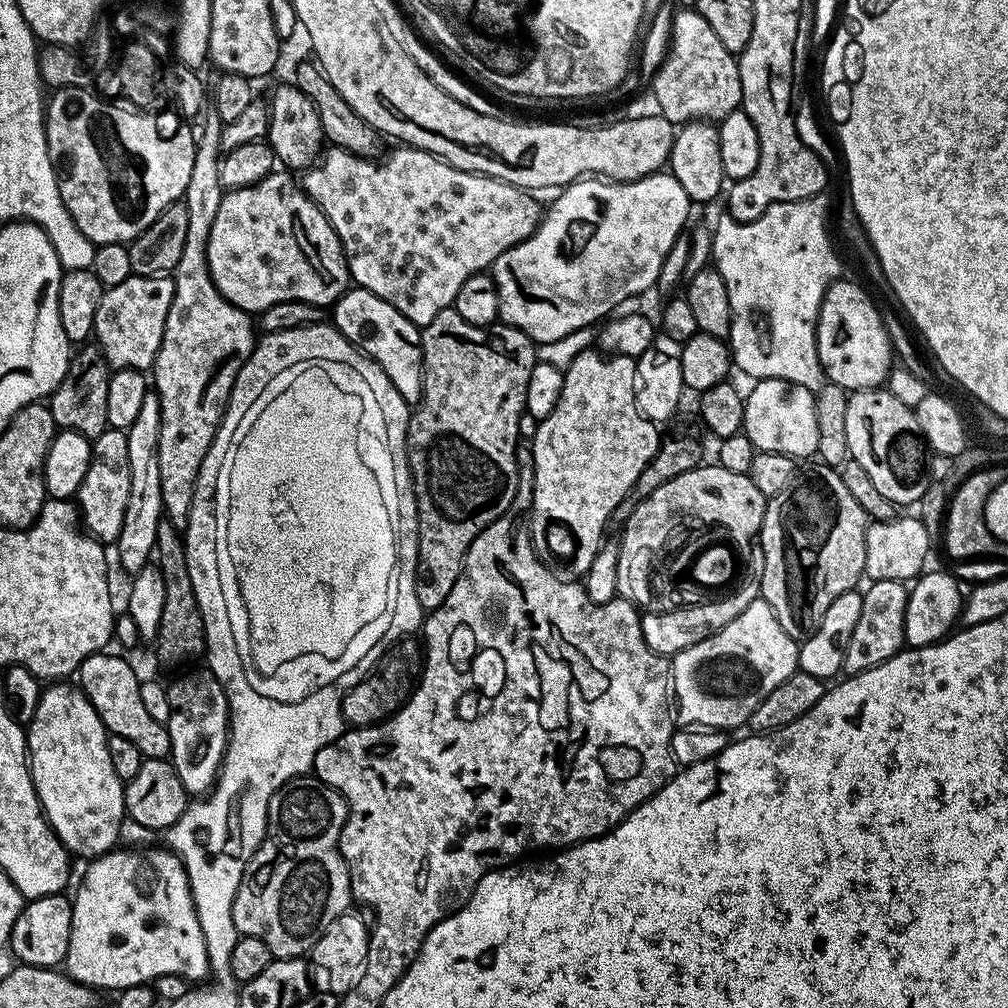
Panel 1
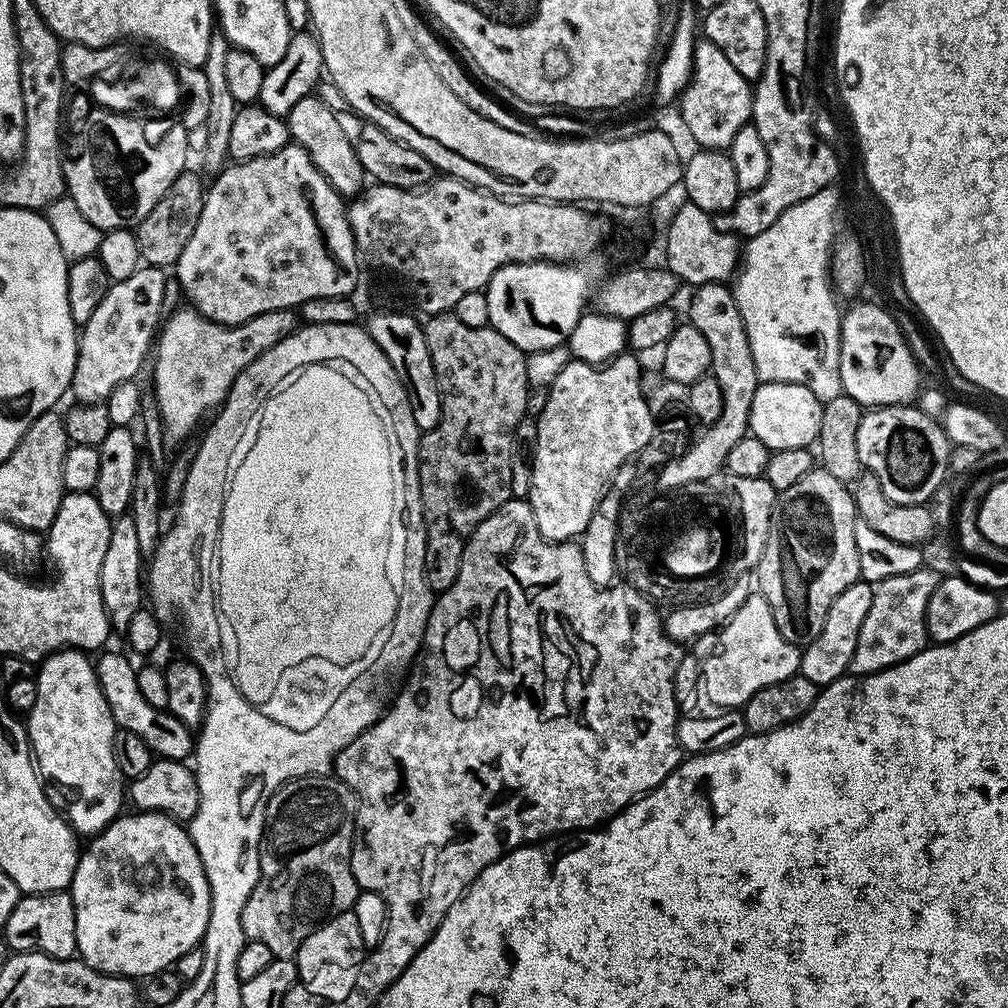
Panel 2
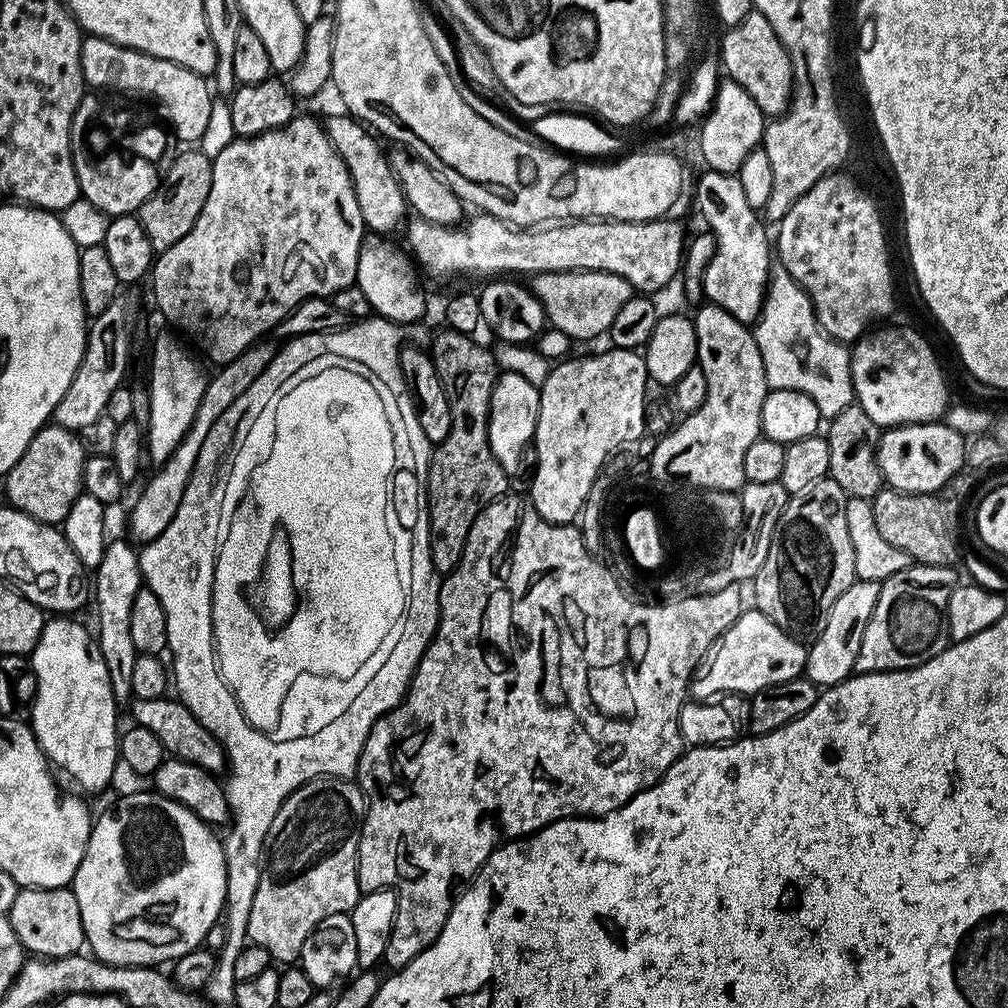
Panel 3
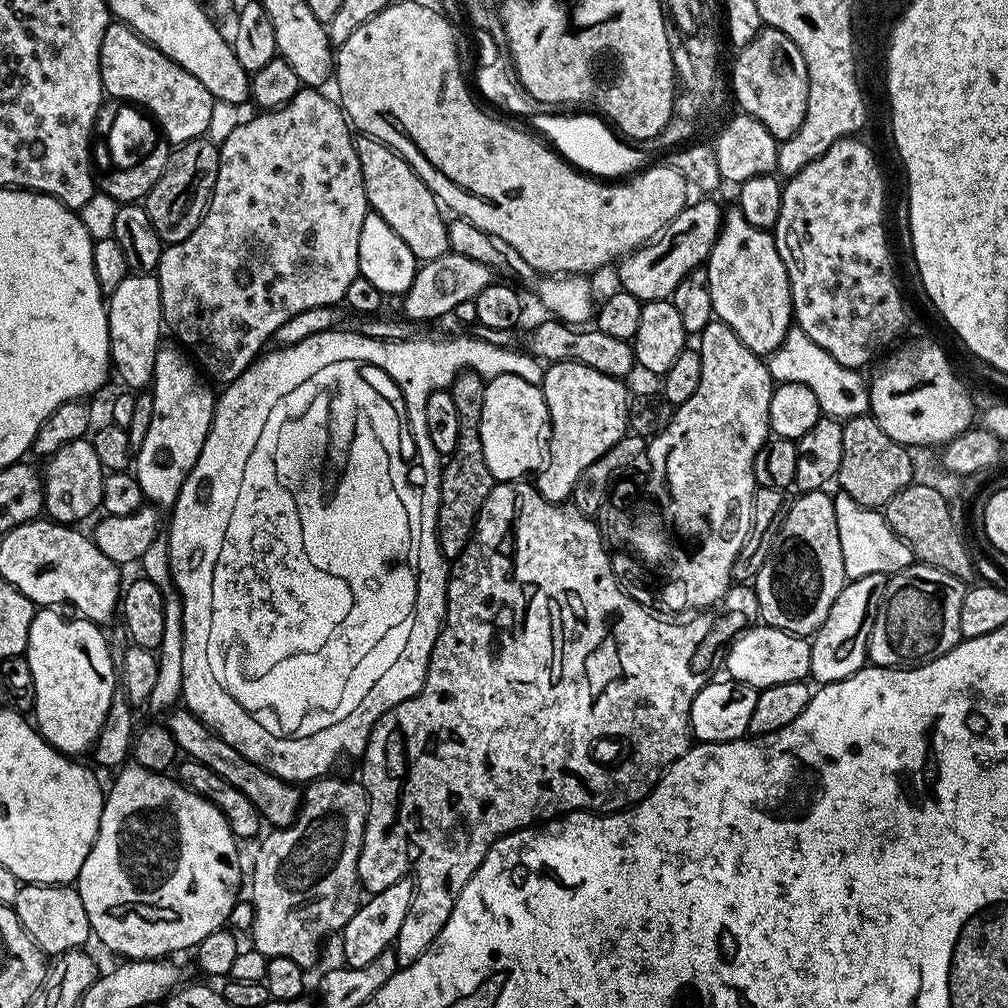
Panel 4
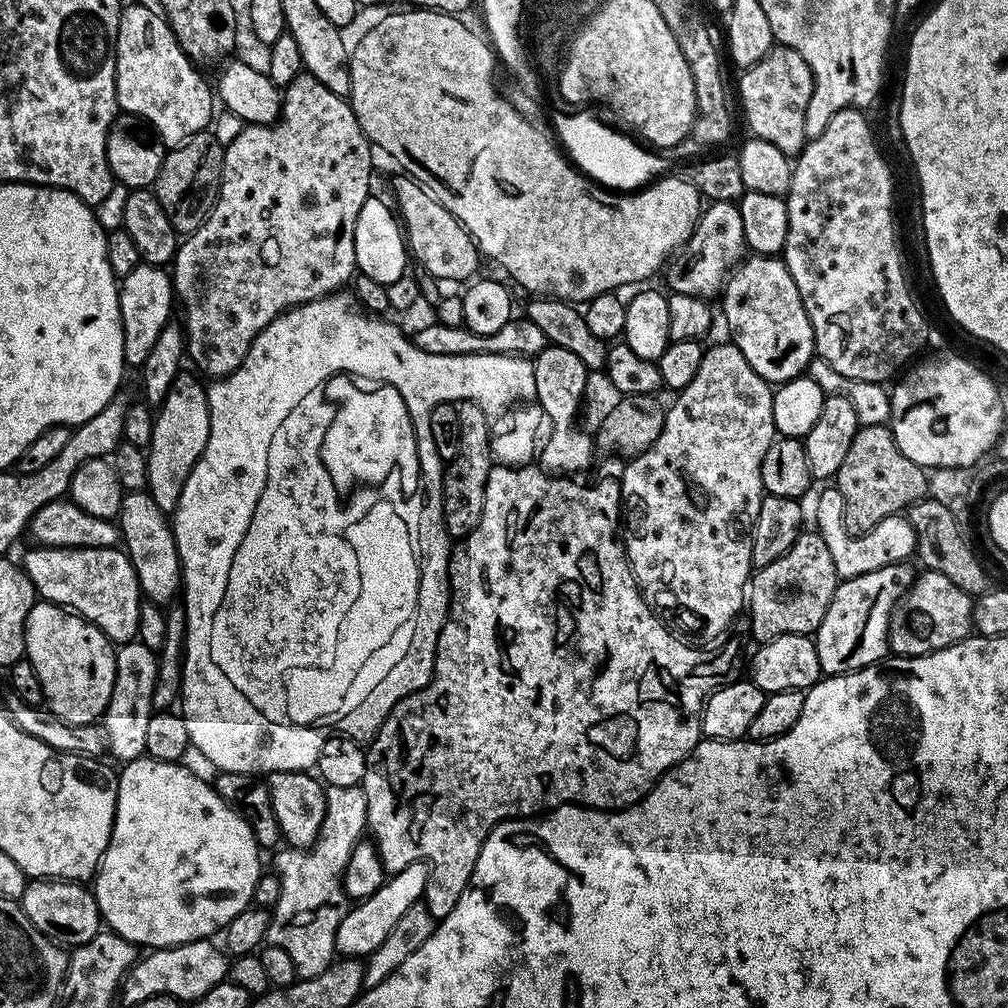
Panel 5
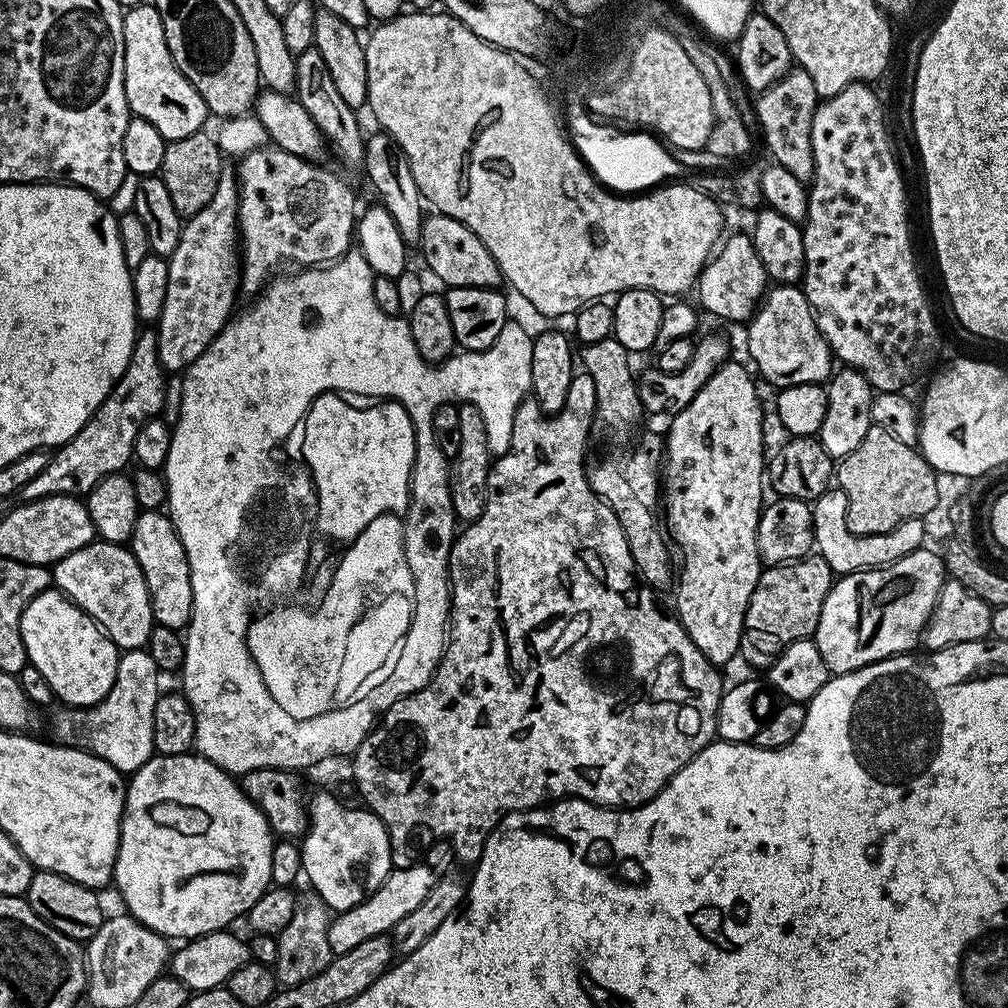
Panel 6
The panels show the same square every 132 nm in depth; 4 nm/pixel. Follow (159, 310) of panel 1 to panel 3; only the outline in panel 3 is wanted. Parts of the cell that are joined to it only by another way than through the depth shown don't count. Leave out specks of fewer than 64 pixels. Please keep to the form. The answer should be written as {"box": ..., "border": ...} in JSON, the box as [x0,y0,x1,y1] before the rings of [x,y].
{"box":[52,298,132,434],"border":[[[118,298],[102,310],[92,321],[88,330],[88,340],[84,344],[82,362],[70,382],[66,386],[66,394],[62,394],[62,402],[58,402],[52,411],[52,420],[58,426],[79,434],[86,426],[91,426],[99,416],[104,415],[106,402],[110,402],[110,394],[125,383],[124,375],[128,372],[128,355],[132,352],[132,308]]]}

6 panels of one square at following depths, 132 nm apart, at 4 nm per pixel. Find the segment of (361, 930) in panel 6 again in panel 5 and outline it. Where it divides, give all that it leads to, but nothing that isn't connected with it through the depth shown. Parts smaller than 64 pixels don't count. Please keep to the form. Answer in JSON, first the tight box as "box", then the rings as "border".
{"box":[336,860,430,958],"border":[[[419,860],[403,868],[401,872],[393,872],[385,879],[384,884],[374,894],[359,901],[355,906],[349,907],[342,922],[338,926],[336,935],[336,951],[344,958],[366,958],[382,942],[386,942],[386,934],[394,930],[398,918],[410,910],[410,906],[421,903],[430,868],[425,861]]]}

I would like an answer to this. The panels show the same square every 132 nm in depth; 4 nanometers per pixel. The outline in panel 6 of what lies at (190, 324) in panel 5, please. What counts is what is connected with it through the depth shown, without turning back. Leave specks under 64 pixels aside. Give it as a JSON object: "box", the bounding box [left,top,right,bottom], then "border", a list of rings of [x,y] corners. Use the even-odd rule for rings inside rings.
{"box":[238,48,365,294],"border":[[[317,48],[306,50],[301,56],[296,57],[296,99],[302,102],[306,114],[314,118],[318,130],[323,134],[329,145],[336,147],[336,156],[344,164],[359,165],[364,158],[365,133],[360,133],[360,124],[356,121],[357,109],[346,106],[342,94],[334,86],[334,78],[330,78],[330,70],[322,54]],[[265,146],[249,152],[239,161],[239,164],[238,255],[240,257],[240,283],[243,291],[252,292],[251,294],[259,293],[265,287],[269,277],[283,269],[280,267],[283,266],[284,260],[296,264],[292,266],[327,266],[339,260],[353,247],[354,229],[358,223],[356,192],[338,173],[323,168],[323,163],[303,160],[289,152],[282,152],[275,146]]]}

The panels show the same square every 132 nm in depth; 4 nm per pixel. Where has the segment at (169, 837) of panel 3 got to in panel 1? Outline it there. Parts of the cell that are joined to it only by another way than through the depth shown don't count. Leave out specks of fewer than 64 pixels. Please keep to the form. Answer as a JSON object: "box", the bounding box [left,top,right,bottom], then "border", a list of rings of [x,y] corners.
{"box":[63,846,210,990],"border":[[[164,846],[122,848],[95,857],[80,880],[80,889],[72,900],[70,946],[63,967],[75,980],[97,990],[138,986],[166,974],[185,976],[190,982],[203,981],[210,972],[208,951],[184,864]]]}

